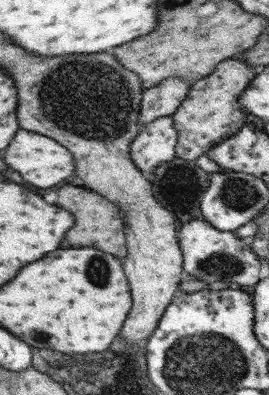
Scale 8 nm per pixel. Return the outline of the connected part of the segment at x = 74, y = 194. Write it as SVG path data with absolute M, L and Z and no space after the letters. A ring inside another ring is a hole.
M63 186L57 190L57 206L65 208L67 212L73 214L75 218L75 226L67 230L65 240L69 242L69 246L91 246L91 248L99 248L103 252L109 252L113 256L123 258L125 256L125 235L123 234L123 214L119 212L119 208L115 208L115 204L103 200L103 196L87 190L87 188L77 186Z

